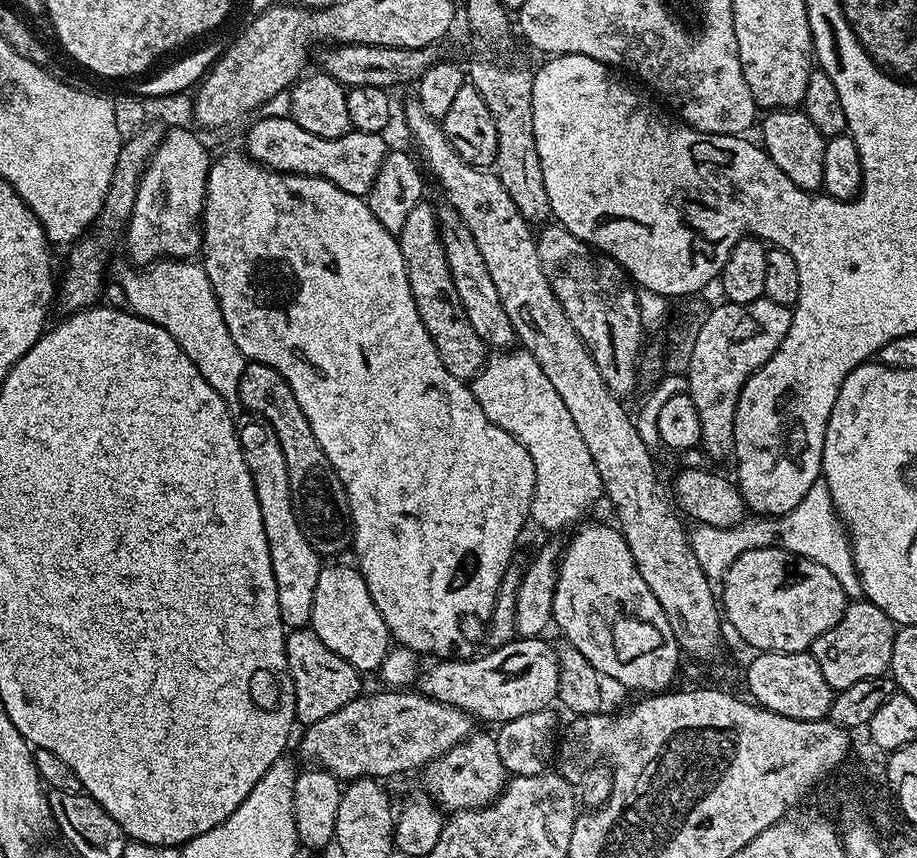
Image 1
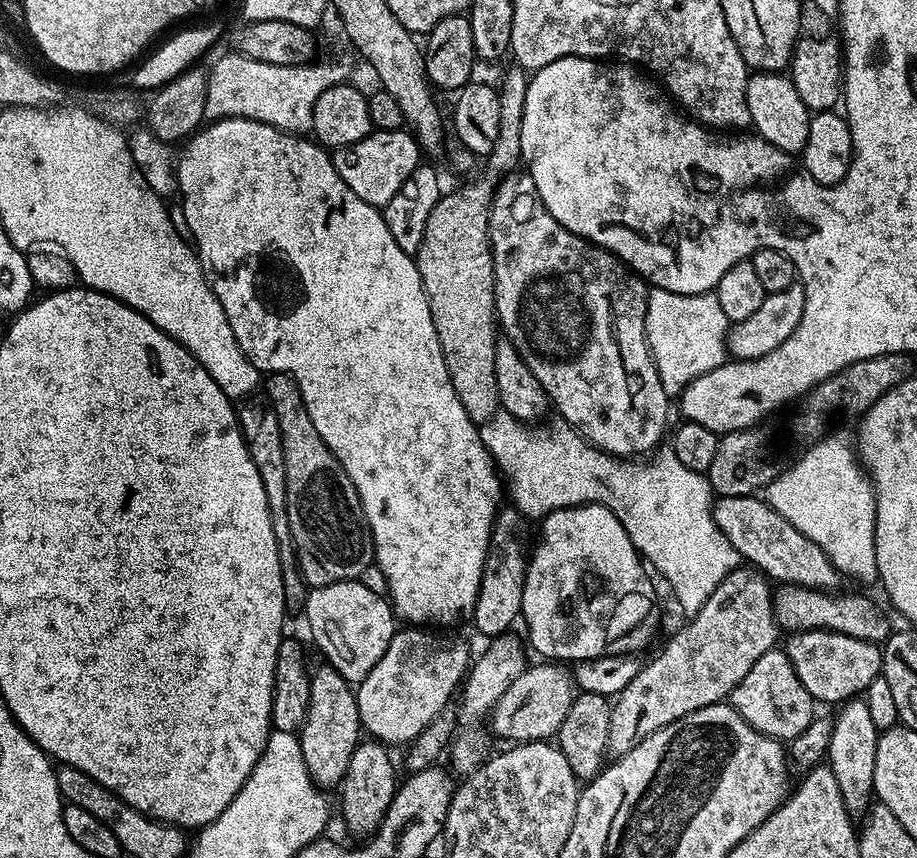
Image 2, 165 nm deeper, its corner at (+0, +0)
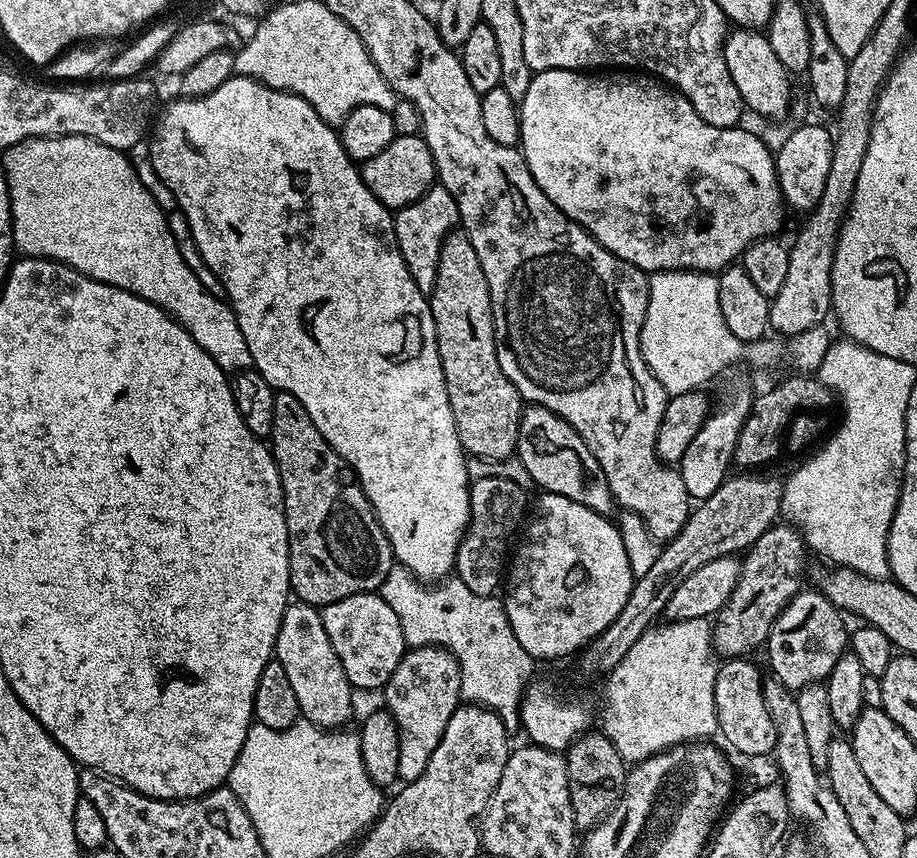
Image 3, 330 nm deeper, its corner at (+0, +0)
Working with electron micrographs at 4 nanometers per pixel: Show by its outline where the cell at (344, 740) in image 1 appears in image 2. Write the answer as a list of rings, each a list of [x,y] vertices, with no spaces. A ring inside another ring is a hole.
[[[536,662],[533,666],[525,667],[524,672],[518,678],[514,678],[514,682],[510,686],[510,690],[506,690],[506,694],[502,694],[502,698],[498,698],[498,702],[492,708],[490,717],[490,732],[493,737],[501,736],[502,739],[508,740],[504,742],[515,742],[516,744],[527,744],[533,740],[551,741],[553,737],[559,733],[562,722],[566,722],[566,714],[570,714],[570,706],[578,695],[576,682],[571,671],[568,672],[567,667],[561,666],[556,662]]]

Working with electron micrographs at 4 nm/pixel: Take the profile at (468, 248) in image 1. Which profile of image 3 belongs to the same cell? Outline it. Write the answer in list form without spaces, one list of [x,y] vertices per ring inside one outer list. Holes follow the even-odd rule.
[[[528,404],[521,407],[516,439],[515,459],[530,474],[532,484],[540,487],[541,493],[562,494],[570,502],[578,502],[599,516],[613,515],[612,491],[586,442],[558,414],[546,410],[541,404]]]

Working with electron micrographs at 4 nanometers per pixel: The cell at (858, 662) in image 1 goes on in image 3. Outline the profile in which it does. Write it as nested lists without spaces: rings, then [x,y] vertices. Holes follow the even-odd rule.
[[[801,590],[778,614],[768,635],[766,653],[771,675],[782,681],[789,690],[799,690],[824,682],[834,664],[845,654],[850,644],[850,632],[844,629],[845,617],[818,590]]]

